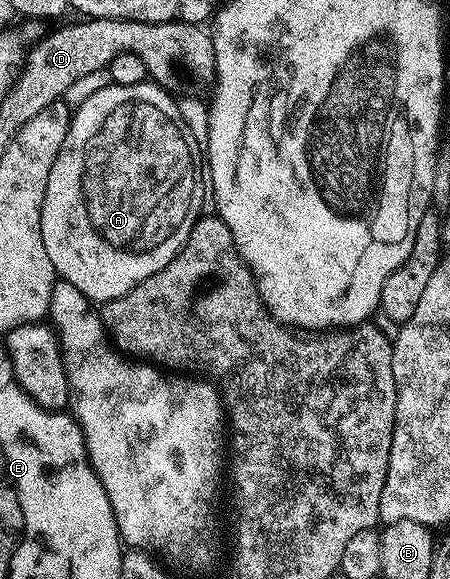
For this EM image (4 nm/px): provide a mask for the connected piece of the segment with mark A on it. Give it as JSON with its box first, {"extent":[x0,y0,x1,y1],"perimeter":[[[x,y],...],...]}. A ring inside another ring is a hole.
{"extent":[41,80,207,304],"perimeter":[[[152,80],[139,84],[115,86],[110,84],[89,96],[72,111],[67,128],[67,136],[63,140],[63,148],[59,148],[59,156],[55,156],[55,164],[51,164],[51,176],[47,176],[47,192],[43,200],[41,213],[41,231],[43,232],[43,248],[47,248],[47,257],[55,268],[58,279],[83,292],[90,303],[104,304],[113,302],[119,296],[131,292],[147,276],[155,276],[155,272],[163,269],[181,250],[181,245],[187,240],[194,222],[202,213],[201,201],[206,201],[207,190],[201,187],[203,182],[203,158],[195,144],[195,136],[187,129],[187,124],[179,116],[177,98],[169,95],[164,85],[158,85]]]}

